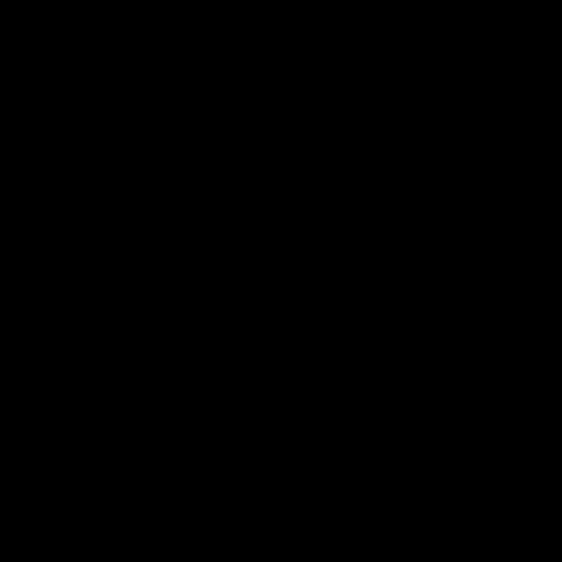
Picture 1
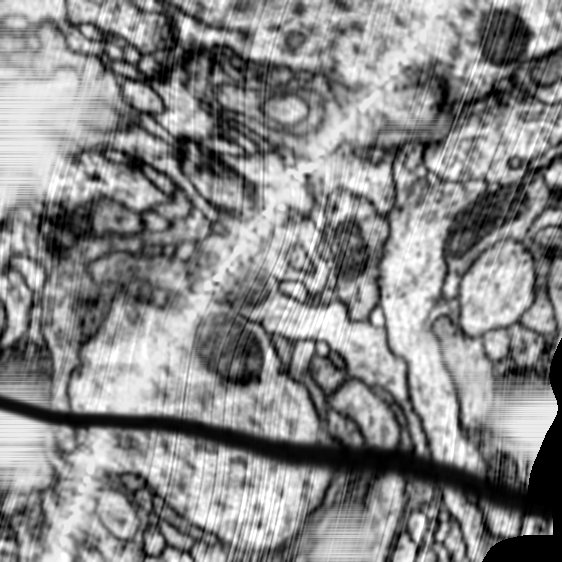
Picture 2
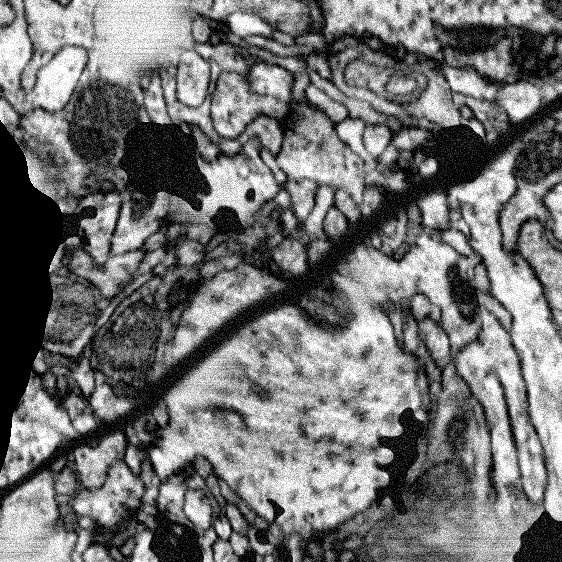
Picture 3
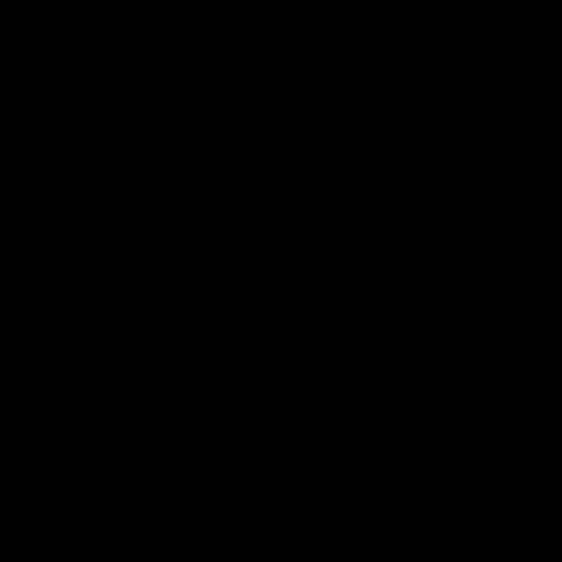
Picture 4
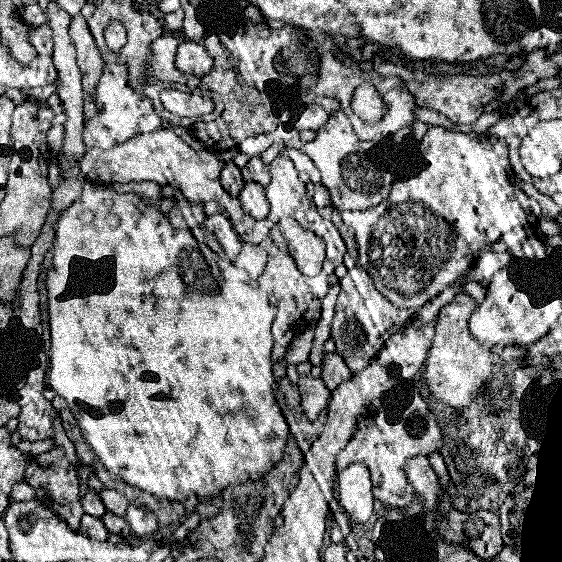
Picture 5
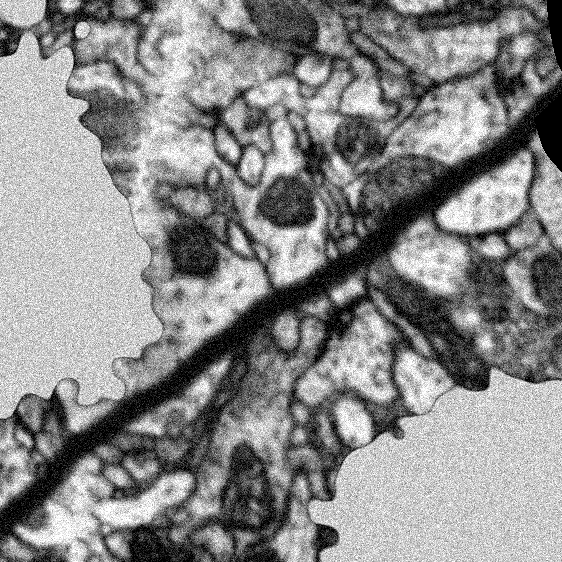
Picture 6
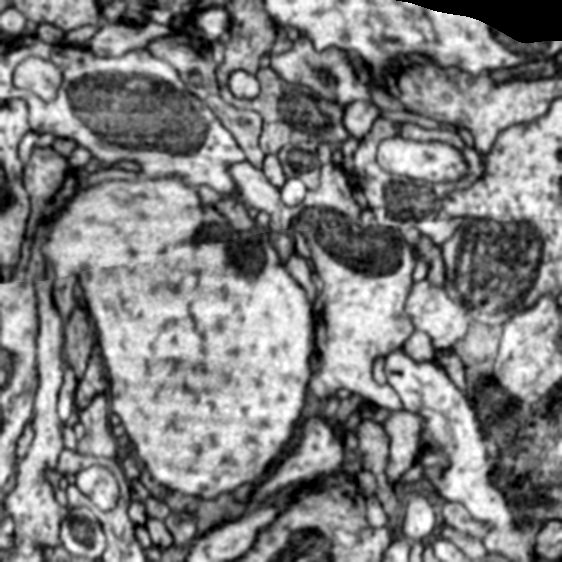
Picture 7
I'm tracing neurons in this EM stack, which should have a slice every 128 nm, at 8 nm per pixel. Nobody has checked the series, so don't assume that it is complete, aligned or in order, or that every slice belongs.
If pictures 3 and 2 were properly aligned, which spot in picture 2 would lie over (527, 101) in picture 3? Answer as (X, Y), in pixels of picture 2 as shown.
(445, 136)

